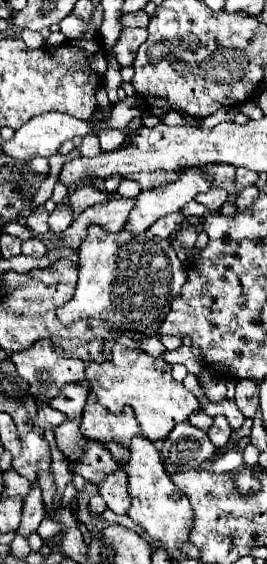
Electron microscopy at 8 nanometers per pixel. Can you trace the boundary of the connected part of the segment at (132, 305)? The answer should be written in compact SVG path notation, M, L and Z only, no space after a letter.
M90 227L78 255L80 275L76 291L56 313L62 325L68 327L80 319L98 319L116 331L134 331L142 333L142 337L158 335L158 329L170 311L170 303L178 297L186 281L184 267L172 267L168 257L164 263L164 241L158 241L150 231L134 235L130 231L110 233L102 227Z

